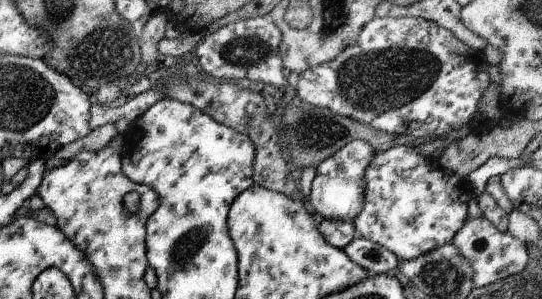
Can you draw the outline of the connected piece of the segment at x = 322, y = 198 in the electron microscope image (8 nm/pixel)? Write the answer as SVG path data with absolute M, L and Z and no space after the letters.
M353 140L332 153L316 167L309 192L309 201L324 219L347 220L353 223L364 202L364 169L371 161L374 149L361 140Z

